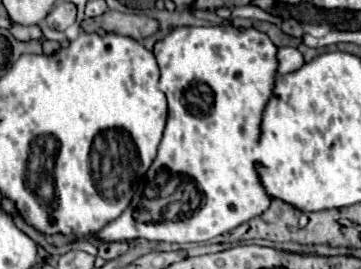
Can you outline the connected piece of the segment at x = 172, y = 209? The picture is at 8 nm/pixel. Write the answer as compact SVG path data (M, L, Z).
M232 25L176 27L154 43L160 65L160 89L168 97L168 121L158 157L146 173L146 189L138 207L128 207L98 235L102 241L150 239L168 243L198 243L228 233L252 217L264 213L272 197L266 193L256 171L260 123L278 77L276 45L258 29L236 29Z

